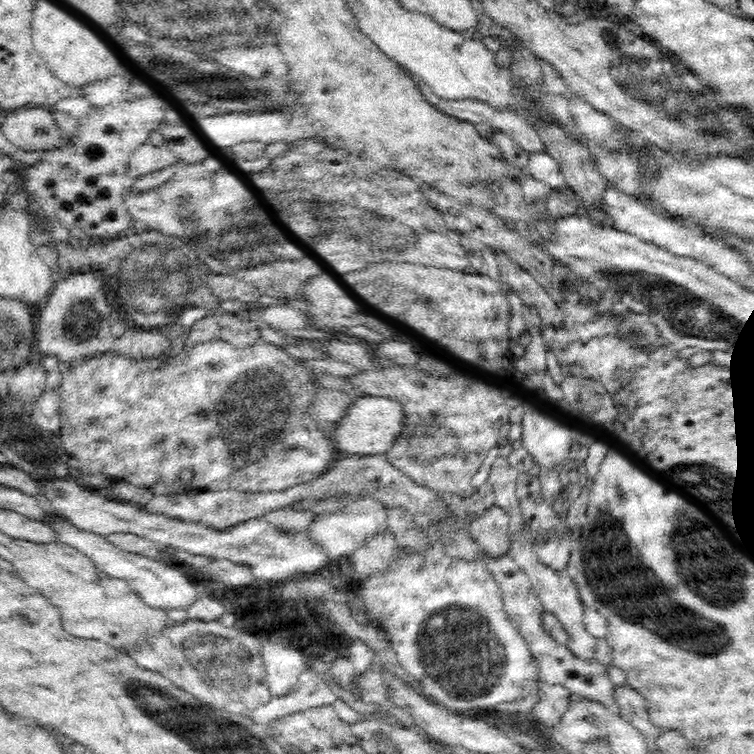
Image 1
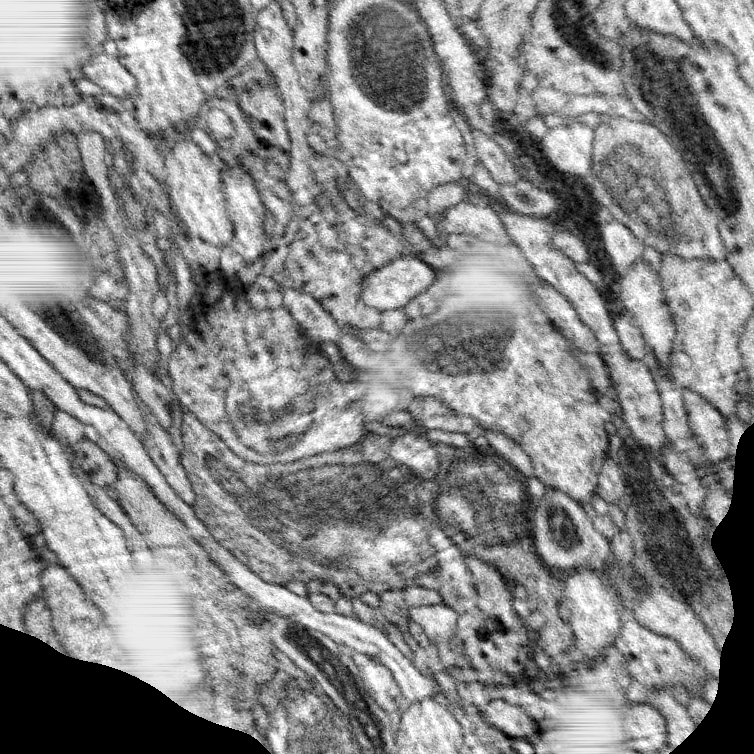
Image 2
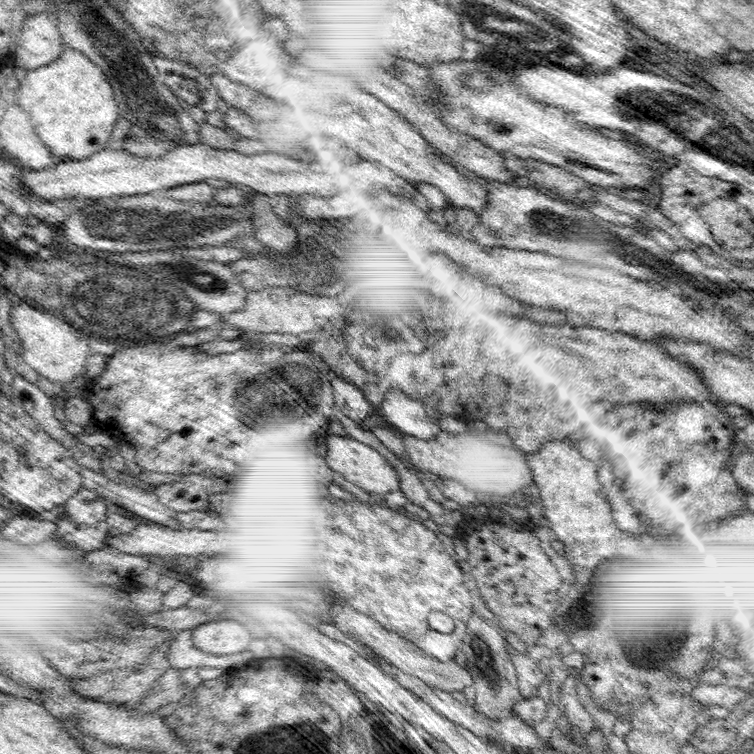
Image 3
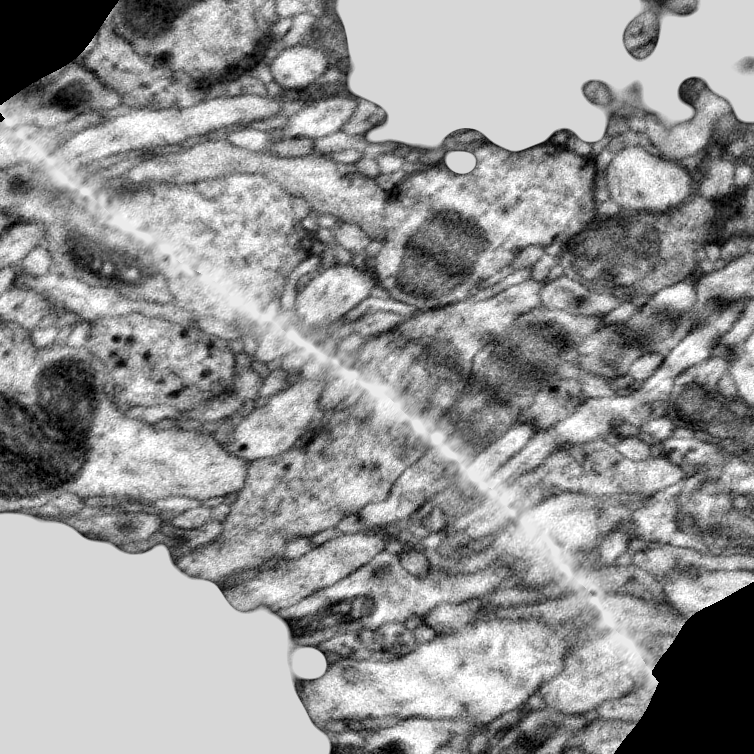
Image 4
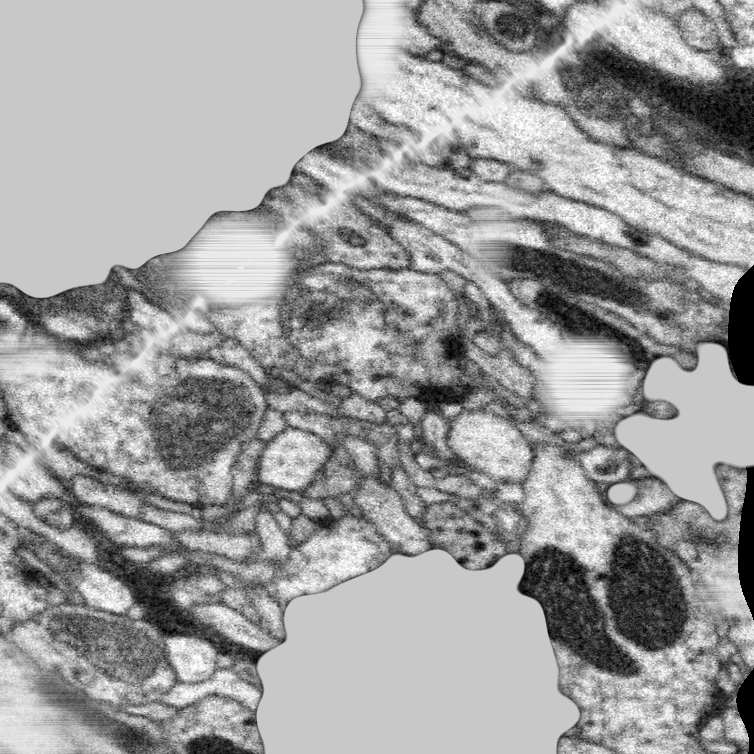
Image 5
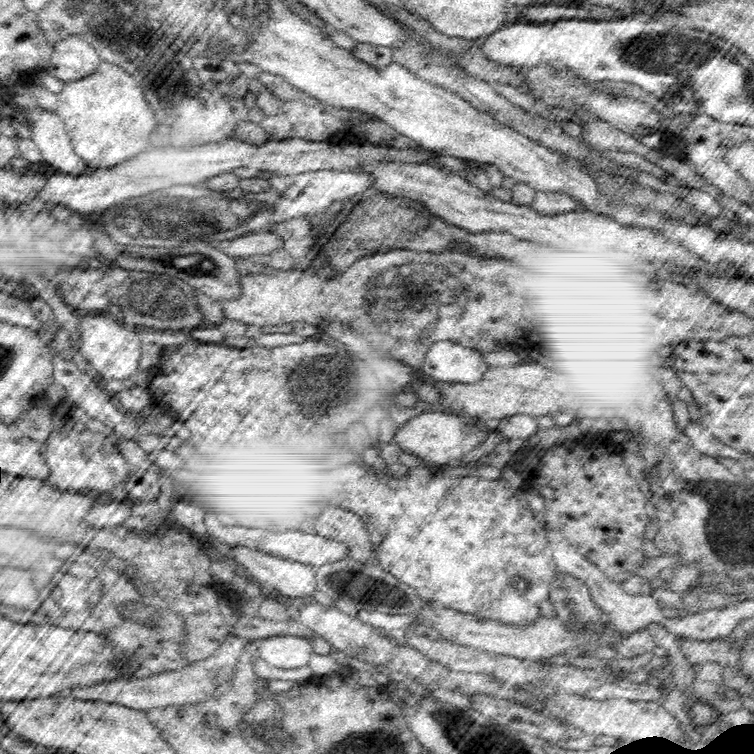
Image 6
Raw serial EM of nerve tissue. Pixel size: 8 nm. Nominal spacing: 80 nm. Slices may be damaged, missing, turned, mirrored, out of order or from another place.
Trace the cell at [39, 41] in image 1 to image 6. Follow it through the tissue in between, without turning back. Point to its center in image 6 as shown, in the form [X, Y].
[106, 115]

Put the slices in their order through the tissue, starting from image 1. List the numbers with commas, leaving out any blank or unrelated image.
1, 2, 5, 4, 3, 6

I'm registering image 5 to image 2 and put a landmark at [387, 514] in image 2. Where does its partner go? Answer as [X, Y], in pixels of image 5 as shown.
[157, 263]

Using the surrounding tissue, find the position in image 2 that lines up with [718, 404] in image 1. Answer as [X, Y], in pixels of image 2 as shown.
[1, 93]

